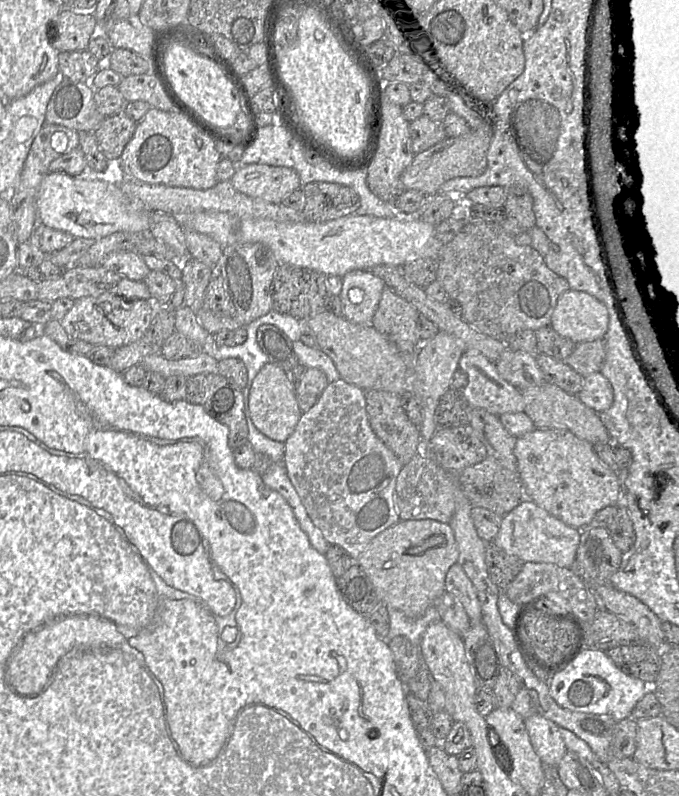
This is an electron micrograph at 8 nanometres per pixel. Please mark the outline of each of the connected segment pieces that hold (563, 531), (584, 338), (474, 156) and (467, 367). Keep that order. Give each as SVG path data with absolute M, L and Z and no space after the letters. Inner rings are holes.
M524 498L518 506L503 516L500 529L492 542L523 562L550 563L572 568L580 536L580 529L568 526L532 500Z
M568 290L563 293L551 316L550 327L575 344L603 339L608 330L609 313L593 296Z
M489 112L489 119L484 121L478 128L470 129L468 133L463 134L461 136L446 137L444 140L442 140L441 142L431 146L427 150L425 150L423 152L420 152L418 154L415 154L414 157L413 157L412 162L410 163L410 165L403 171L402 175L400 176L400 191L413 189L413 190L418 190L418 191L424 193L425 195L430 195L430 194L437 193L439 191L439 187L444 182L446 182L450 179L453 179L453 178L456 178L456 177L477 177L477 176L481 175L484 172L484 170L486 169L486 166L487 166L486 154L487 154L487 150L489 148L492 137L493 137L493 126L492 126L492 123L491 123L490 112Z
M465 350L459 359L458 367L467 375L467 384L461 394L468 407L483 409L497 417L505 413L524 411L521 391L499 375L495 362L491 362L477 351Z

